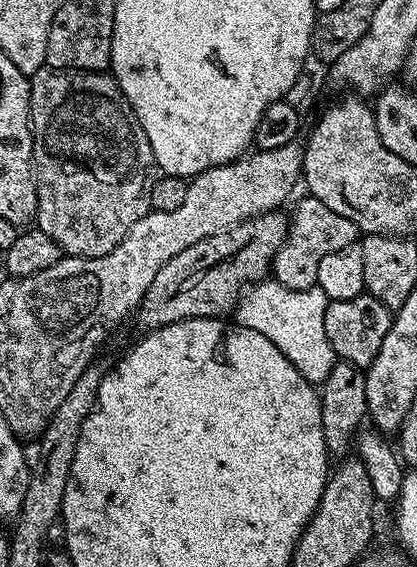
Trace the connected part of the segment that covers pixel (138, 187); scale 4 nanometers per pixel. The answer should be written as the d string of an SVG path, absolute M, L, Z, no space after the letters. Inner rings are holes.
M44 67L38 69L29 77L31 83L31 152L33 154L33 172L35 174L35 190L37 191L37 211L35 221L49 239L53 239L69 257L100 257L113 247L117 247L125 239L125 235L146 213L152 212L151 192L157 176L157 166L153 147L149 147L149 139L119 84L115 82L110 72L86 73L80 69L53 69Z

